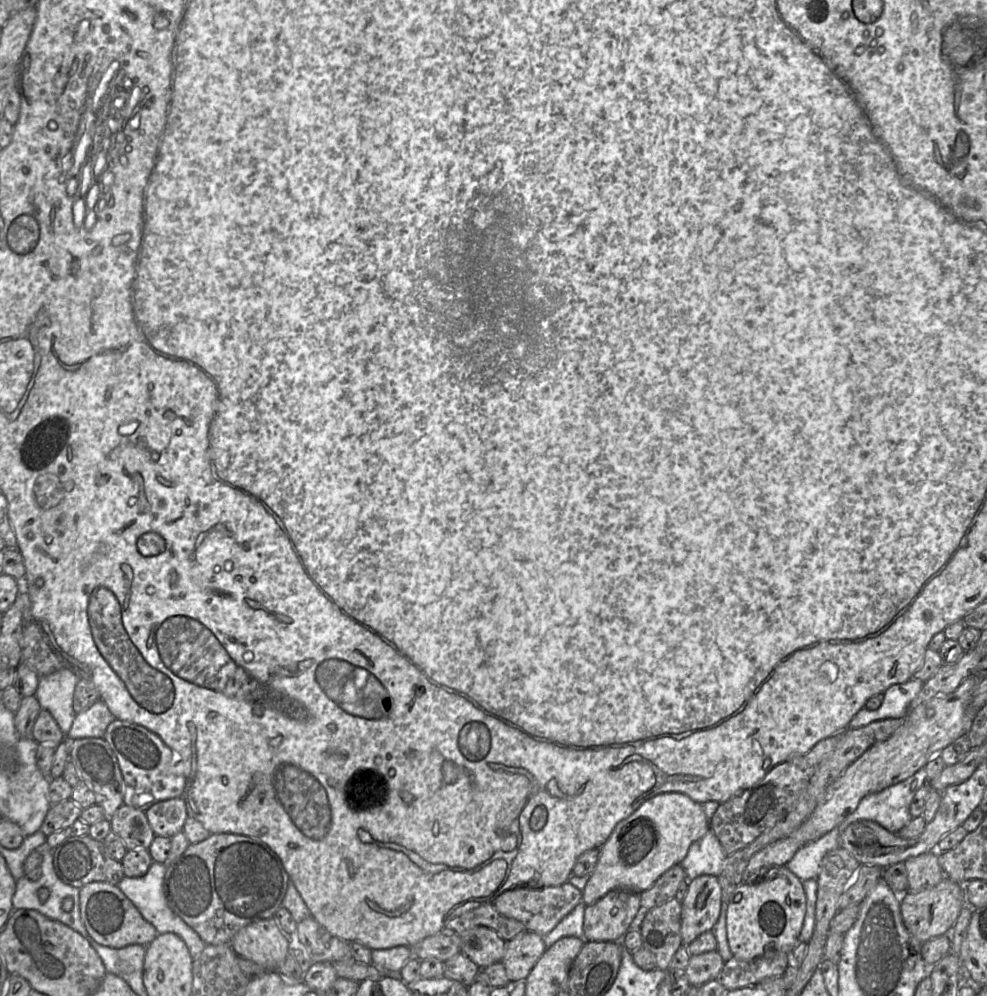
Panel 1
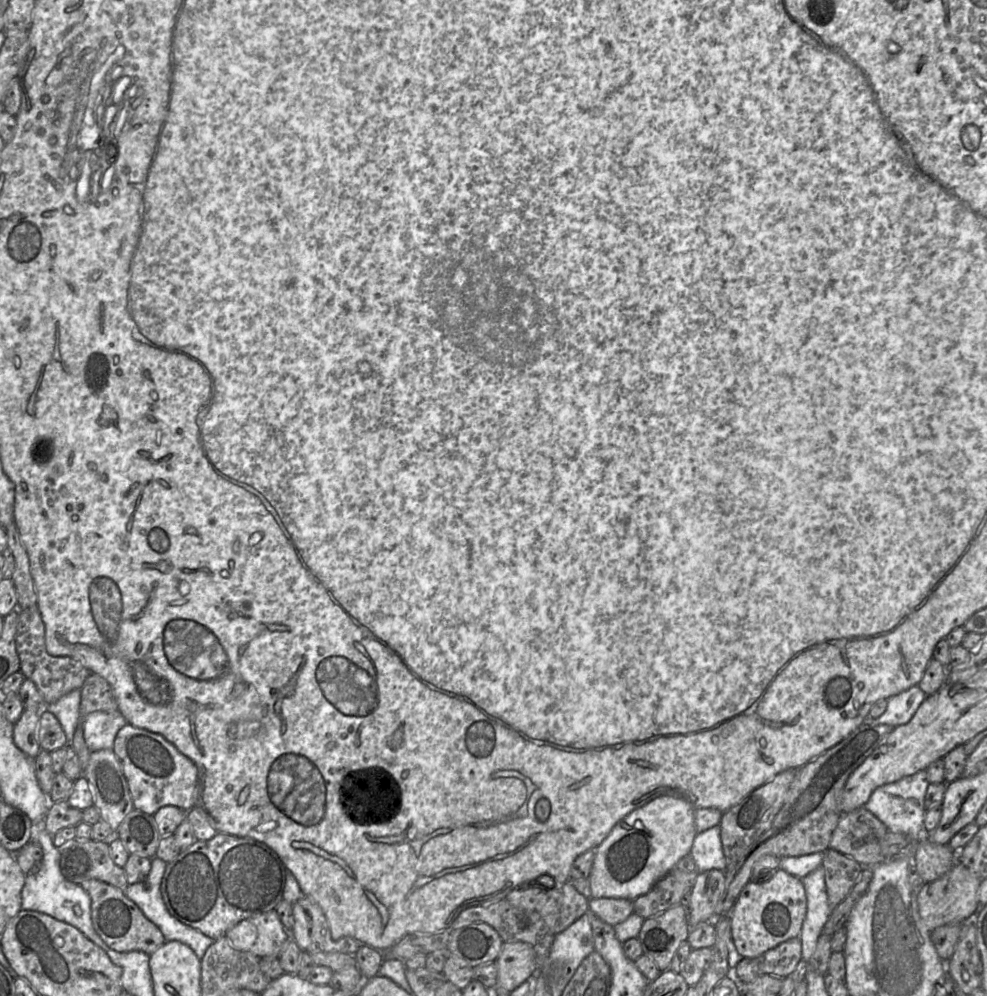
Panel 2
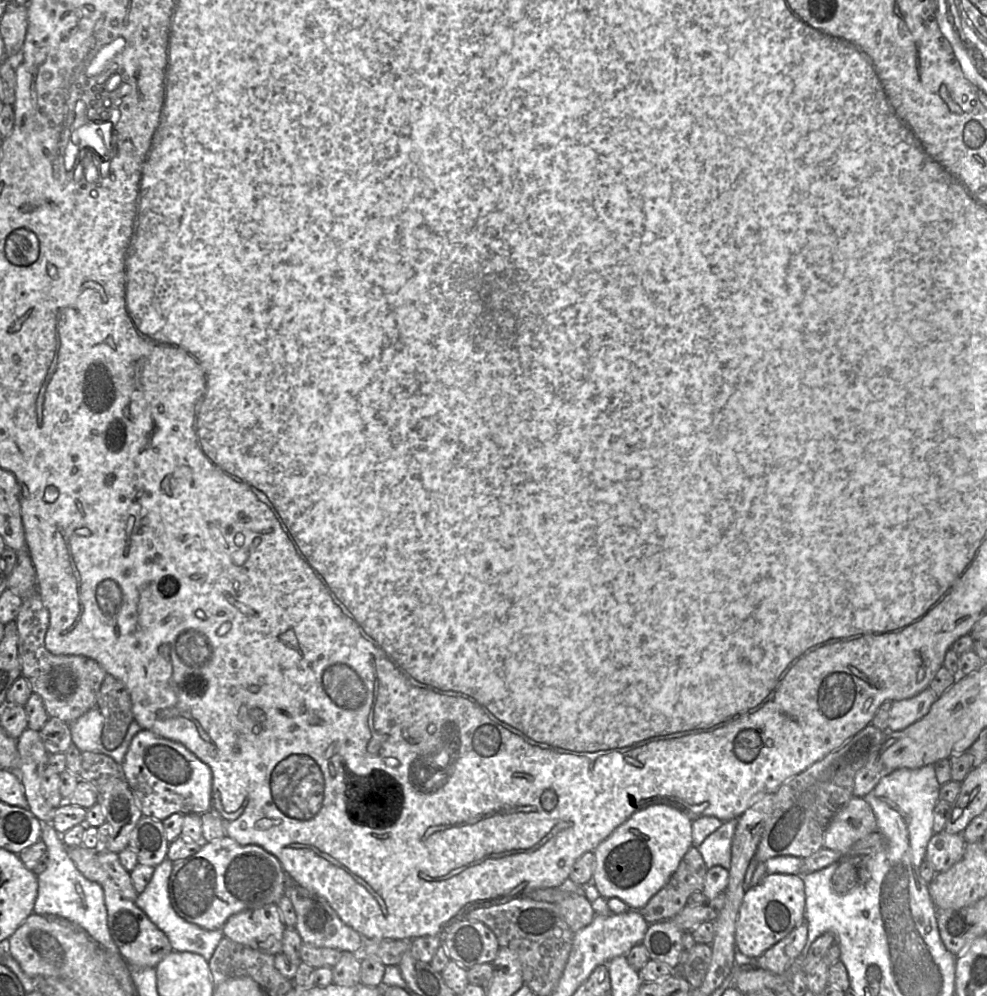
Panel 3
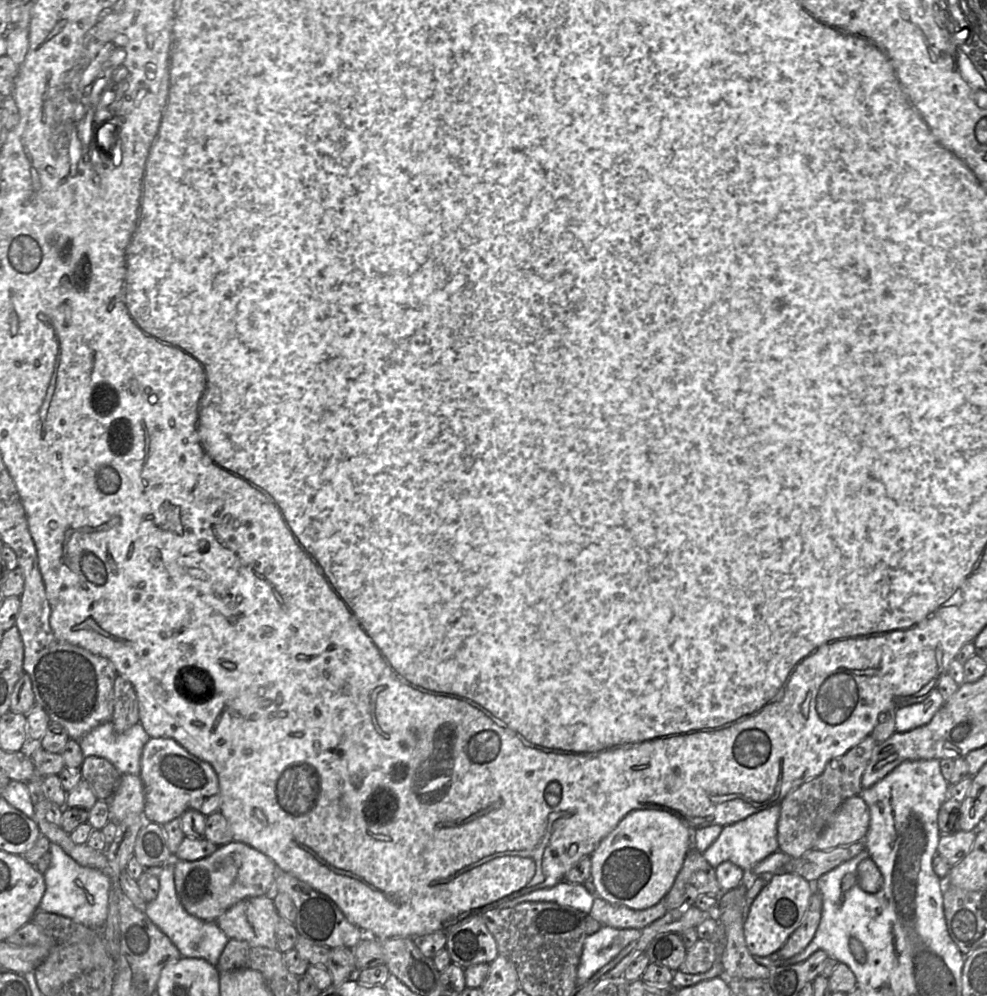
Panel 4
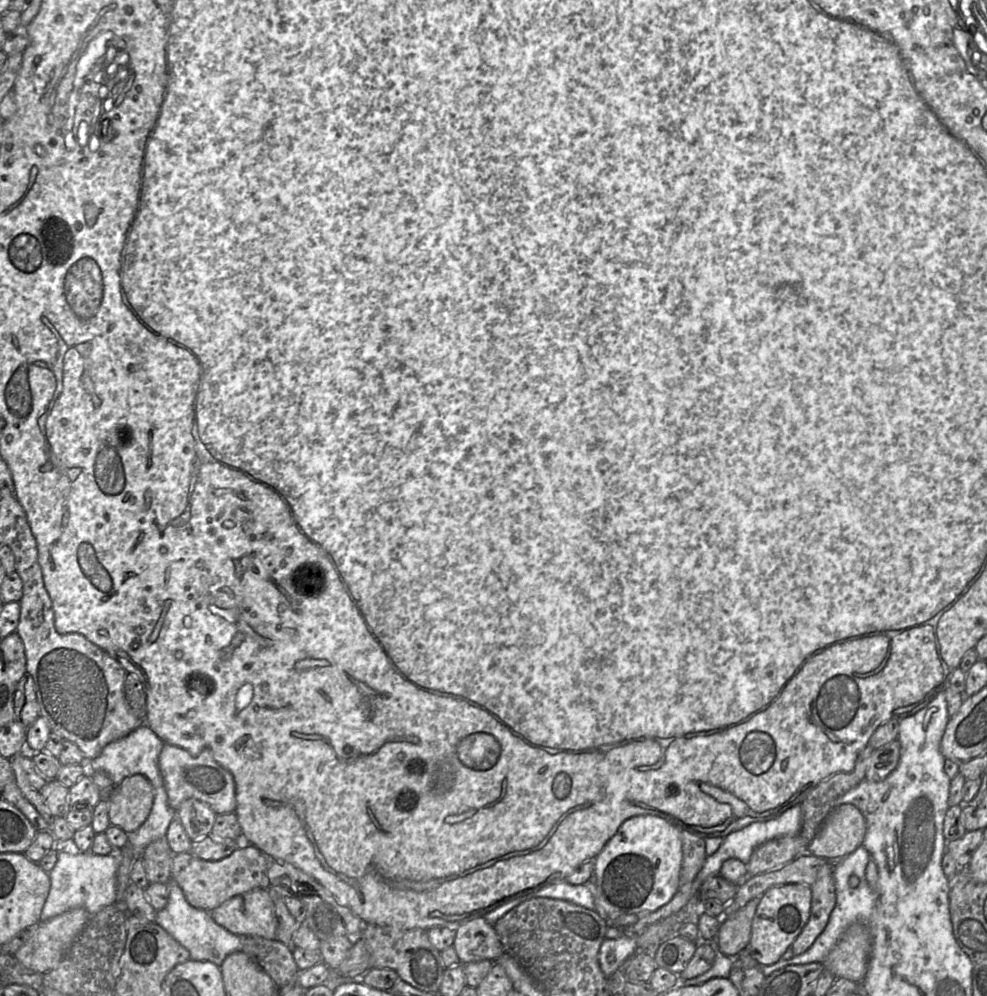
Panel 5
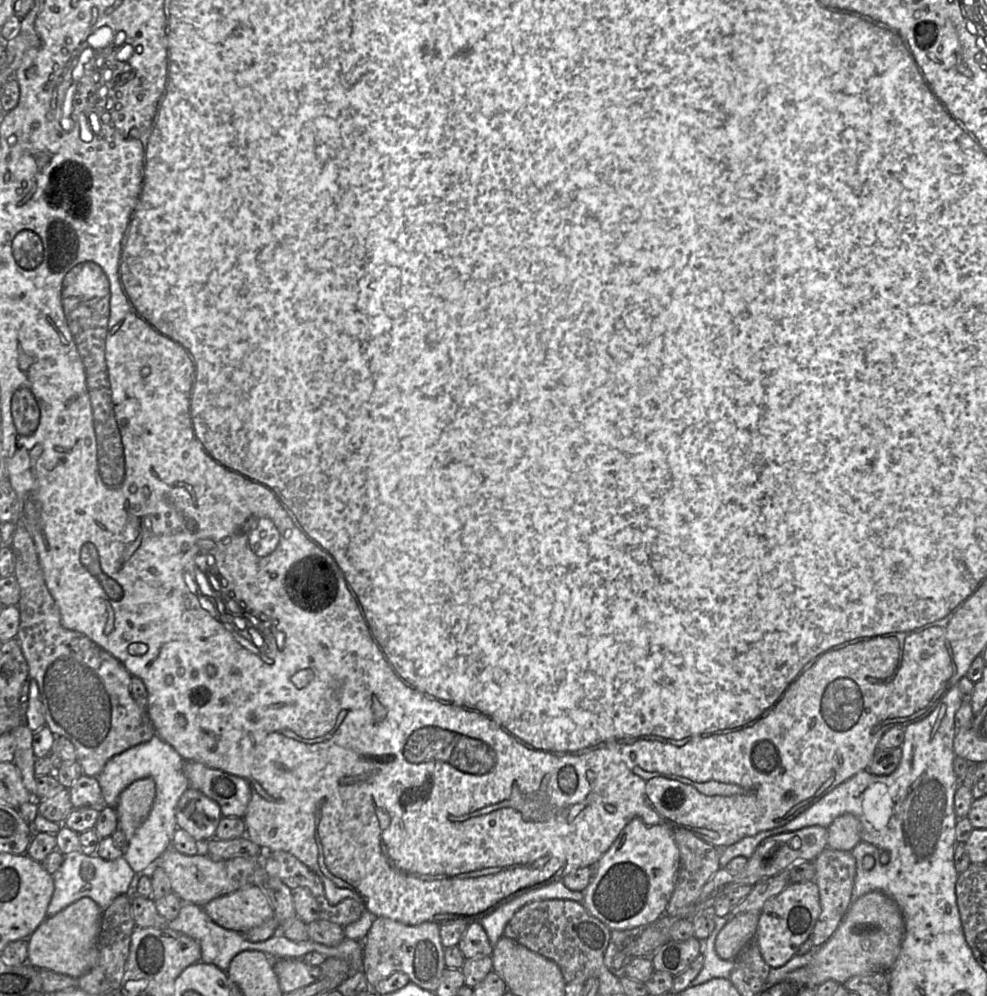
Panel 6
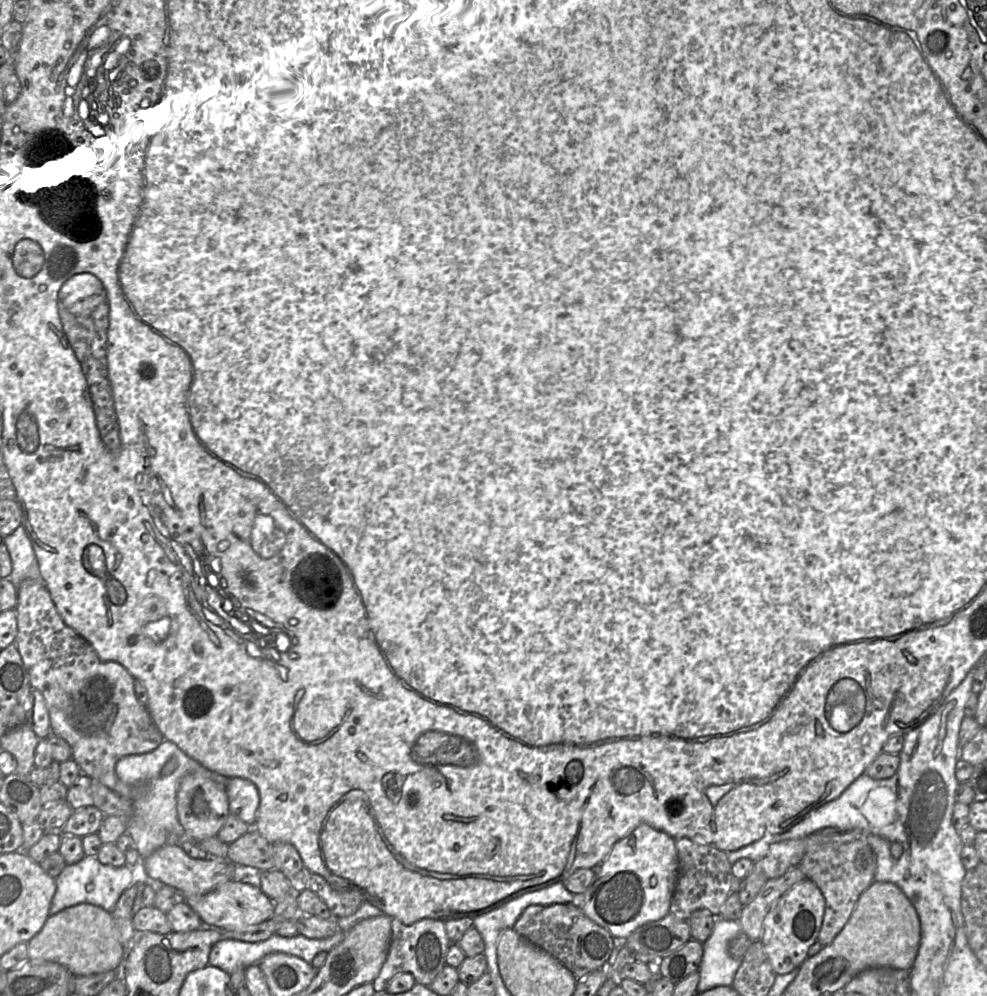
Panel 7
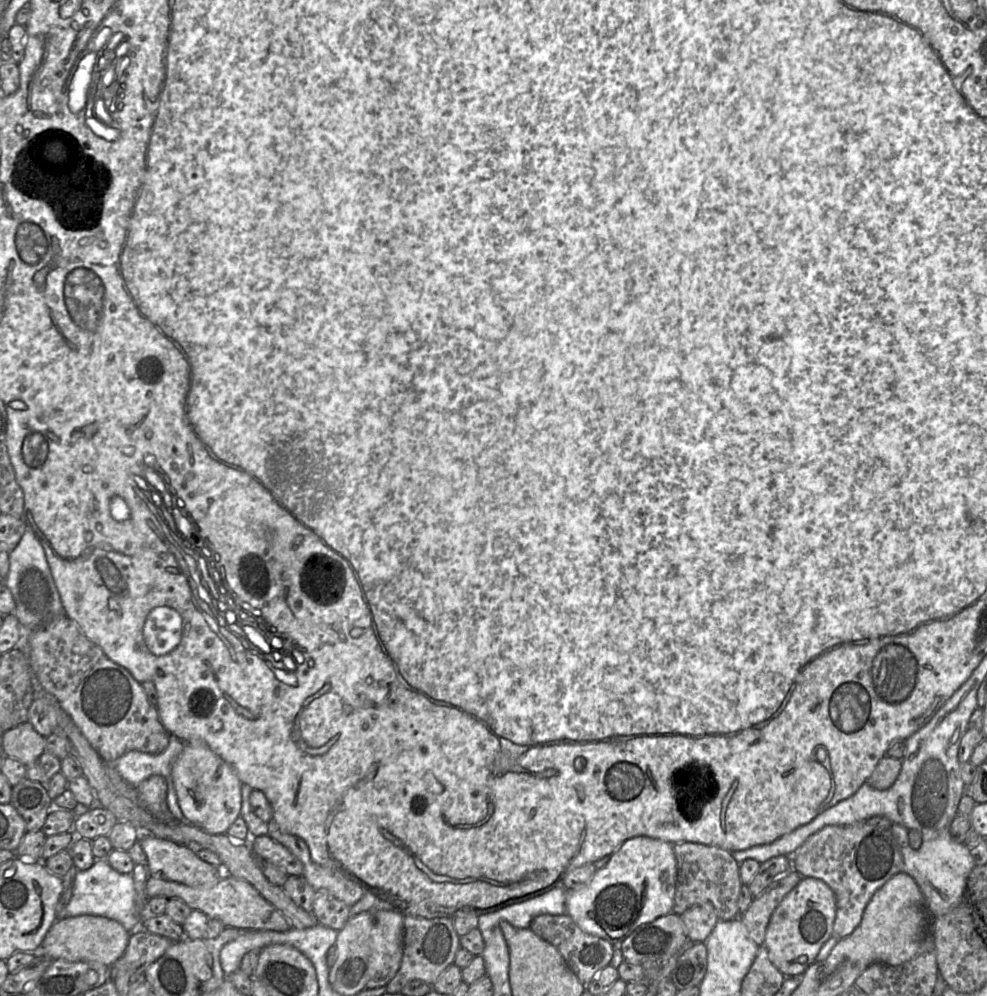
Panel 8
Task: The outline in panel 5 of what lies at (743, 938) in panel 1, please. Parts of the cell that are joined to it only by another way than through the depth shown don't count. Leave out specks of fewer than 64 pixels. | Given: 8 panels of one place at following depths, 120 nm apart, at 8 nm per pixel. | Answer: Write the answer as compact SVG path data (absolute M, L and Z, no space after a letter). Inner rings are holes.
M804 883L784 884L768 889L756 909L748 950L760 965L776 963L793 944L809 920L811 886Z

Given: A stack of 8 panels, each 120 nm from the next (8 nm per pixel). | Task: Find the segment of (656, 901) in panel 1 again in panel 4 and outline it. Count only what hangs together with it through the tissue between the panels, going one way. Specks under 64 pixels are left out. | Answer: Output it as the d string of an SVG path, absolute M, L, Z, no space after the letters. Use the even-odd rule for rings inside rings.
M691 848L670 891L662 899L667 910L693 906L700 895L720 896L721 889L713 868L702 853Z

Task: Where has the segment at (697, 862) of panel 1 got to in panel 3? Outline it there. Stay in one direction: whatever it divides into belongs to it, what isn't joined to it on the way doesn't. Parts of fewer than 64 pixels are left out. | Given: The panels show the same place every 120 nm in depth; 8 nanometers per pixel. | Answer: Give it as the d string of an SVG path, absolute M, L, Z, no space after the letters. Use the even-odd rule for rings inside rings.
M737 819L724 821L697 848L708 869L714 866L721 866L729 870L731 864L732 838L736 824Z

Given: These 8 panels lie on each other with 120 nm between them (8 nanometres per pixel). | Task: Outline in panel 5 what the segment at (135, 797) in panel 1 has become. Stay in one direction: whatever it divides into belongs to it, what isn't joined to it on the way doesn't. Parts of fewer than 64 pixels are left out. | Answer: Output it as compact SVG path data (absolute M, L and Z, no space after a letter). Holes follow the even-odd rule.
M164 743L158 759L159 769L167 792L169 806L177 811L187 799L205 802L216 814L235 812L236 792L233 775L213 758L209 750L192 755L185 749Z

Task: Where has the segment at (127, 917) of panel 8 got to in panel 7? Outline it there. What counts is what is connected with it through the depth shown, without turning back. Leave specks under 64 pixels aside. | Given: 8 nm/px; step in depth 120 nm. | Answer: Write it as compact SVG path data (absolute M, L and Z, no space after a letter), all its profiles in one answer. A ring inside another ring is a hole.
M85 855L78 863L66 865L61 874L55 878L56 892L49 913L52 916L81 903L99 906L112 913L121 894L134 884L135 879L136 873L132 872L127 865L113 867L101 863L97 856Z

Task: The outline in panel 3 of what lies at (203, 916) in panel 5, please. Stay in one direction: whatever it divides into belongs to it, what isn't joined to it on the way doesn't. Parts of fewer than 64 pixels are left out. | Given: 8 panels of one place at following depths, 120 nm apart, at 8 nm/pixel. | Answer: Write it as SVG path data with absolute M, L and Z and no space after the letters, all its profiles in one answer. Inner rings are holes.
M168 858L156 866L149 884L142 893L138 894L135 904L168 937L173 951L197 953L209 962L224 935L221 930L206 930L187 922L175 912L170 902L168 890L172 868L173 862Z

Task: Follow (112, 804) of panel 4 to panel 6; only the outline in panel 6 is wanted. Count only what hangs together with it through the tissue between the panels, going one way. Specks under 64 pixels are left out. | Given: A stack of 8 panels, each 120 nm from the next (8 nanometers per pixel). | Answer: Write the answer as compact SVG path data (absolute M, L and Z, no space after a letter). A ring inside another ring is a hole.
M153 778L138 779L124 789L114 808L126 840L131 840L136 829L148 817L156 796L156 784Z

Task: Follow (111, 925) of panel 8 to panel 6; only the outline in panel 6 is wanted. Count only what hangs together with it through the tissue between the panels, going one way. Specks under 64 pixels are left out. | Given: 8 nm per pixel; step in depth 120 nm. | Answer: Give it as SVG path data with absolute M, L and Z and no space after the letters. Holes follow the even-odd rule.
M83 897L52 917L46 918L28 938L28 964L78 979L99 960L98 939L103 910L88 897Z

